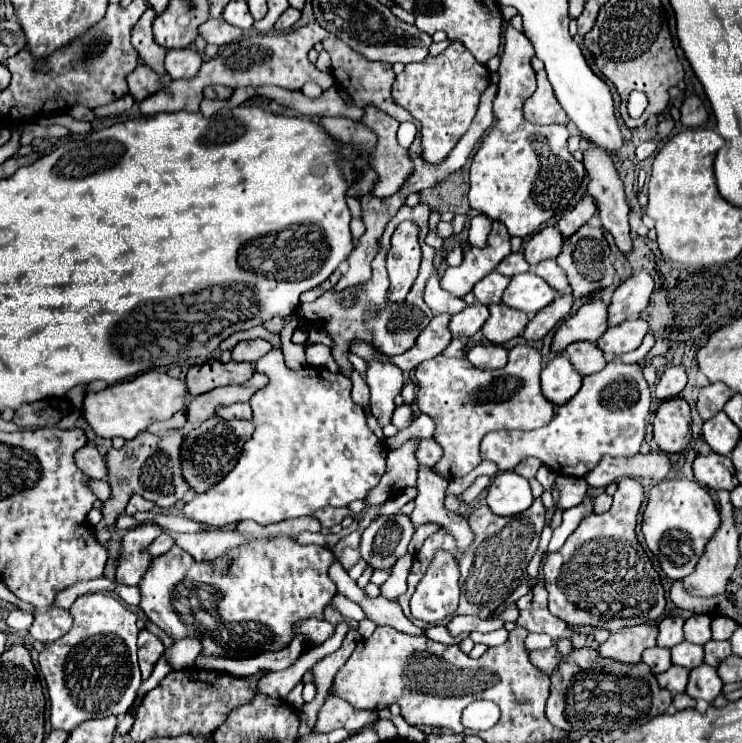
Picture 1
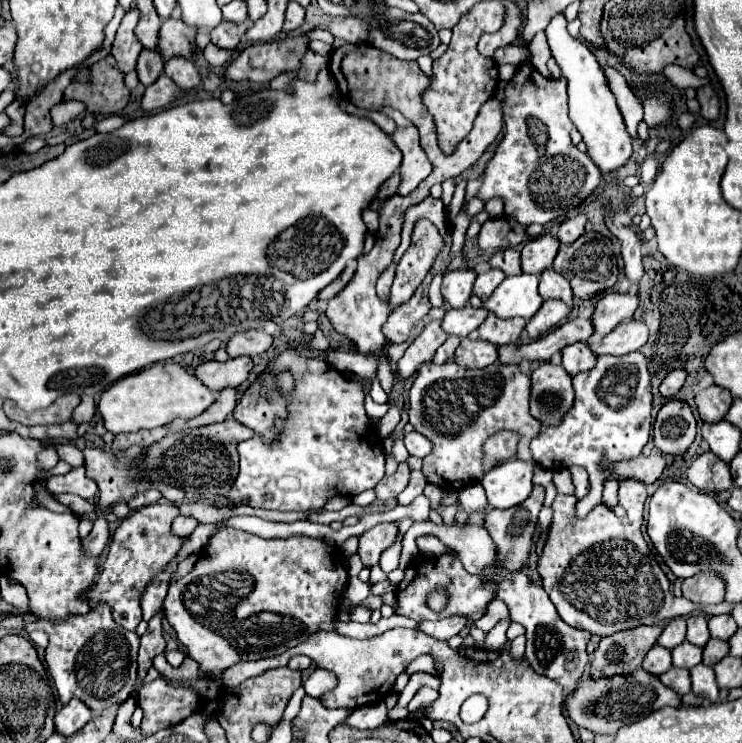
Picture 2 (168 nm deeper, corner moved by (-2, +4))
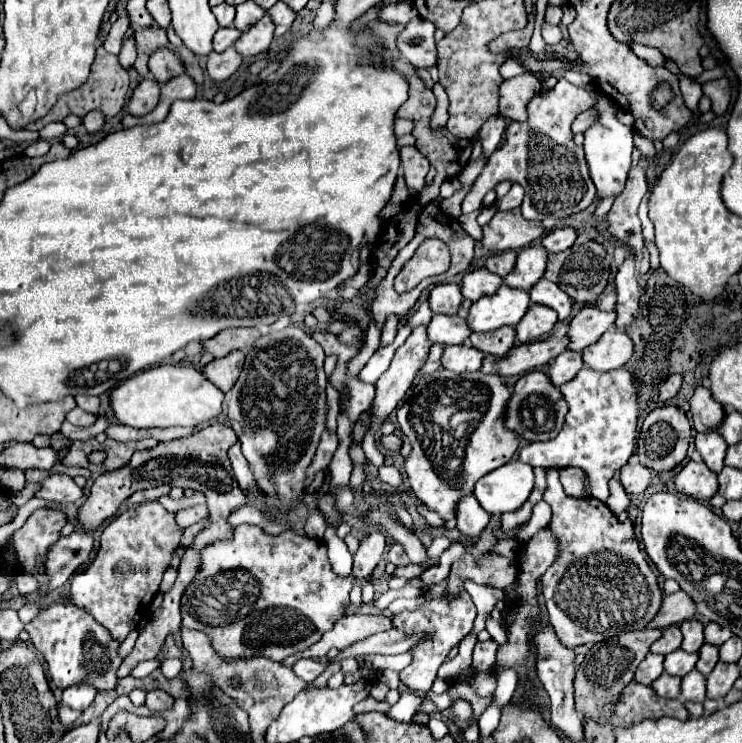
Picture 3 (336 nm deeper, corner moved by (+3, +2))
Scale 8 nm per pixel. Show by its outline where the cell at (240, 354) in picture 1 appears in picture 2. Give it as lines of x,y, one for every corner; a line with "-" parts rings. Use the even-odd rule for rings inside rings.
243,331
239,335
233,335
227,341
225,351
229,357
241,357
241,355
259,355
265,353
273,343
273,337
265,331

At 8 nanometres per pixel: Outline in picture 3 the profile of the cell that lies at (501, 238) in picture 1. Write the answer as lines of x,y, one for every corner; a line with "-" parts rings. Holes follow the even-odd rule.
444,283
436,285
430,291
430,307
434,313
444,315
456,315
462,303
462,287
458,283

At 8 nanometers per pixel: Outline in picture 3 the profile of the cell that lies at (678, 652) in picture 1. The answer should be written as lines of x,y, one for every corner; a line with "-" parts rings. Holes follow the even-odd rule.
678,649
678,651
672,651
670,655
666,655
664,671
670,675
684,677
686,673
690,673
696,667
696,661
698,661
698,653
686,653
684,649

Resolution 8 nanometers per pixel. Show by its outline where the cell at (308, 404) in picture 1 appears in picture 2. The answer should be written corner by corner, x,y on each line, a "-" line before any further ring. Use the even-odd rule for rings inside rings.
285,349
271,361
271,365
291,369
297,377
297,387
289,397
289,419
279,425
281,439
275,445
265,445
257,435
237,445
239,477
227,497
251,507
307,511
323,507
335,495
355,497
365,489
373,489
385,475
385,455
375,429
367,423
369,419
363,409
363,383
347,381
347,377
343,377
337,369
331,369
323,359
299,357
295,349

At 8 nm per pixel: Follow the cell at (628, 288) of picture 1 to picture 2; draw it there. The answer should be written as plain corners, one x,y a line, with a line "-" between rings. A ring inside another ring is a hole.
609,293
605,297
601,297
595,305
591,323
597,335
605,337
613,327
617,327
623,319
633,317
635,309
639,305
639,297
637,293

